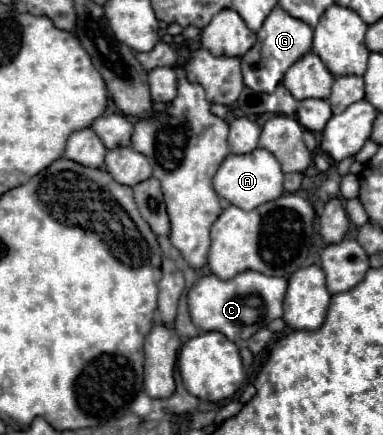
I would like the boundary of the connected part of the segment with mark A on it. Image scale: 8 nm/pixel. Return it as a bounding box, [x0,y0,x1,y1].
[214,148,284,210]

